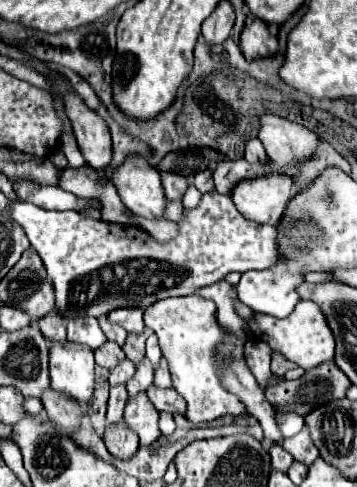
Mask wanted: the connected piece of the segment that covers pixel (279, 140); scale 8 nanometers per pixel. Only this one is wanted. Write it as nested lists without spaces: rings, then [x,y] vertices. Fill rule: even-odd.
[[[273,113],[261,117],[257,137],[277,169],[291,169],[295,161],[311,157],[317,147],[313,131]]]

